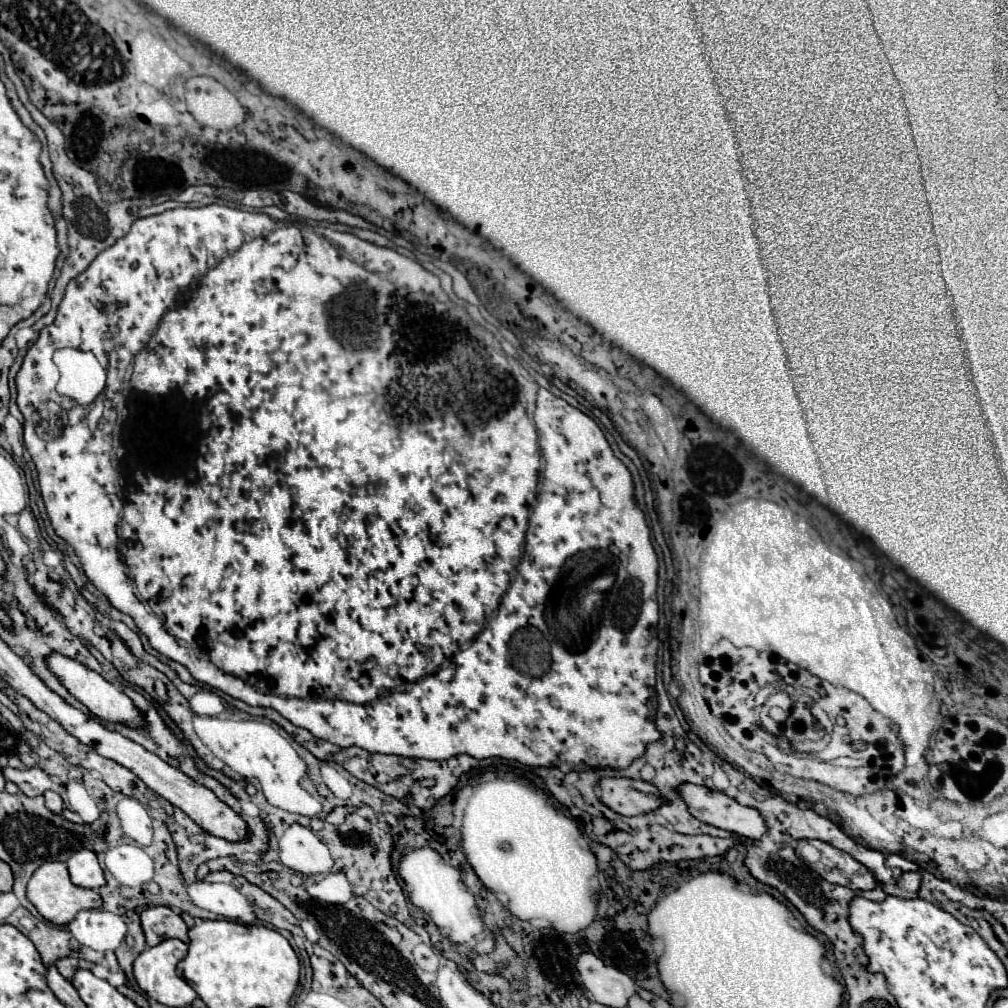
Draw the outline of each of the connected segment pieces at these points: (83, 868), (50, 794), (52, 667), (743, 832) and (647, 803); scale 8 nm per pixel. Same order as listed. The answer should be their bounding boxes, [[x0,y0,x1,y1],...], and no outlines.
[[67,849,105,889],[45,791,63,815],[45,651,143,727],[677,783,767,839],[599,779,661,815]]

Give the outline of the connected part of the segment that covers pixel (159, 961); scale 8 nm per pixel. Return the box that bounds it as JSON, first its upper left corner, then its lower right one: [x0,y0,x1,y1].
[133,939,197,1007]

